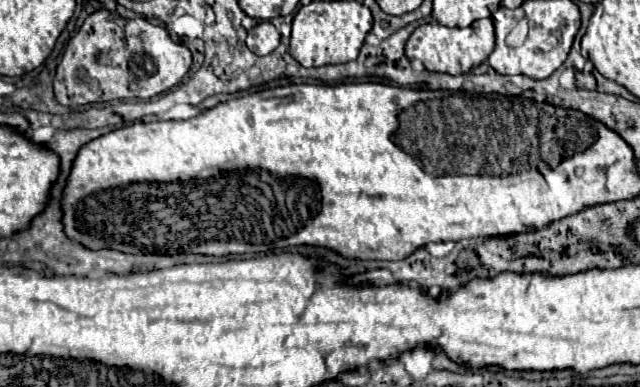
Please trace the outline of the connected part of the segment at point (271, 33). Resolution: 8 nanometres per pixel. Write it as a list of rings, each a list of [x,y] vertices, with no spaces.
[[[259,22],[255,28],[249,30],[247,46],[257,56],[267,56],[279,46],[279,32],[271,22]]]

